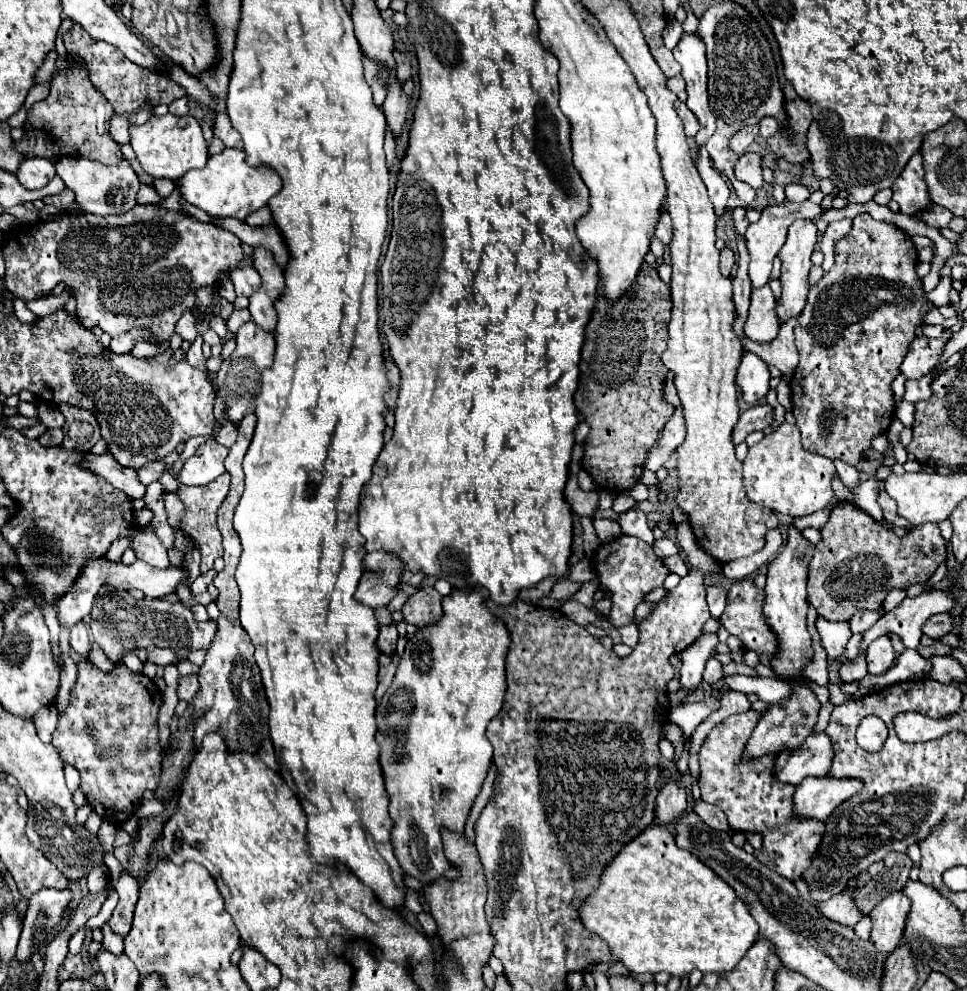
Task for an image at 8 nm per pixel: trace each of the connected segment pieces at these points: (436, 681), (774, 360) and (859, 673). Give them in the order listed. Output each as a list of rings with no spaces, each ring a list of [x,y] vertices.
[[[476,586],[474,592],[456,592],[446,596],[442,600],[444,618],[426,630],[418,630],[416,636],[408,640],[396,676],[376,706],[376,742],[380,746],[378,760],[386,792],[390,796],[388,812],[394,822],[392,850],[394,856],[398,856],[402,870],[420,880],[424,886],[442,874],[446,874],[446,878],[454,878],[454,866],[446,862],[442,850],[440,830],[450,830],[454,834],[464,832],[464,824],[494,758],[494,748],[486,738],[486,726],[502,708],[506,692],[504,658],[510,646],[510,634],[506,626],[482,604],[482,598],[486,596],[488,592],[480,586]]]
[[[796,318],[782,324],[778,338],[768,344],[758,344],[750,338],[744,338],[744,348],[760,356],[768,366],[776,366],[782,374],[792,374],[794,366],[798,364],[798,350],[794,346],[794,326]]]
[[[860,654],[860,656],[854,658],[854,660],[844,662],[842,668],[840,668],[840,678],[842,678],[844,682],[860,680],[860,678],[864,678],[866,674],[868,674],[868,670],[866,670],[866,656],[864,656],[864,654]]]

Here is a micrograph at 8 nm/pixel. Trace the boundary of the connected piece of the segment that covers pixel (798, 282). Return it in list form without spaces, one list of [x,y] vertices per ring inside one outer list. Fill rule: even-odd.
[[[808,218],[794,220],[792,226],[788,228],[786,244],[778,252],[778,258],[782,260],[782,276],[780,276],[782,298],[776,302],[776,314],[778,314],[780,322],[786,322],[788,318],[798,316],[802,312],[802,308],[806,306],[806,296],[808,296],[808,288],[810,288],[808,286],[808,272],[812,268],[810,254],[812,254],[814,244],[816,244],[816,232],[818,232],[818,228],[812,220],[808,220]]]

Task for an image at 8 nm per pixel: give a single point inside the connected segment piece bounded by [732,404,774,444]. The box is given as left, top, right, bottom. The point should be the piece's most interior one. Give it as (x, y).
(761, 417)

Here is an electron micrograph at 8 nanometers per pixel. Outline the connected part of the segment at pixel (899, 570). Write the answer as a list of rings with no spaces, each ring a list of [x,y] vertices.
[[[848,502],[836,504],[836,508],[830,514],[830,520],[820,532],[822,532],[822,540],[816,544],[816,552],[810,562],[808,604],[816,608],[820,618],[826,618],[832,622],[850,620],[852,614],[860,608],[878,608],[882,604],[882,598],[896,586],[908,588],[910,584],[926,582],[934,574],[938,564],[942,564],[948,556],[948,546],[940,536],[940,530],[936,524],[916,526],[904,538],[898,538],[892,530],[884,530],[872,516],[868,516],[864,510]]]

